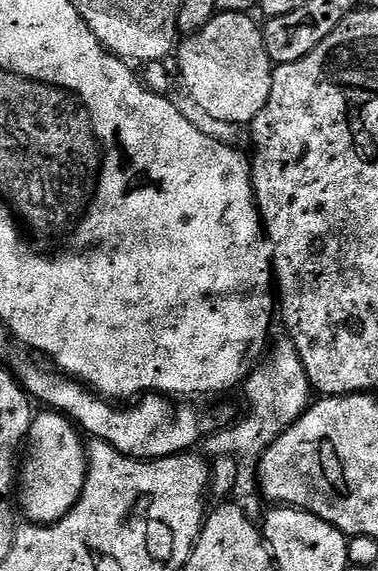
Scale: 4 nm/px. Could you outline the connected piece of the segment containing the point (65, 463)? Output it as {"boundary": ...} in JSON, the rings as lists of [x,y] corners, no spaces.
{"boundary":[[[36,413],[31,419],[31,427],[25,443],[25,457],[22,459],[21,469],[17,474],[17,502],[21,510],[21,505],[23,505],[23,510],[27,513],[26,521],[31,524],[50,524],[67,517],[67,513],[78,504],[80,498],[83,497],[84,490],[89,486],[89,482],[87,482],[87,450],[83,447],[85,438],[79,427],[66,414],[43,413],[47,414]]]}

